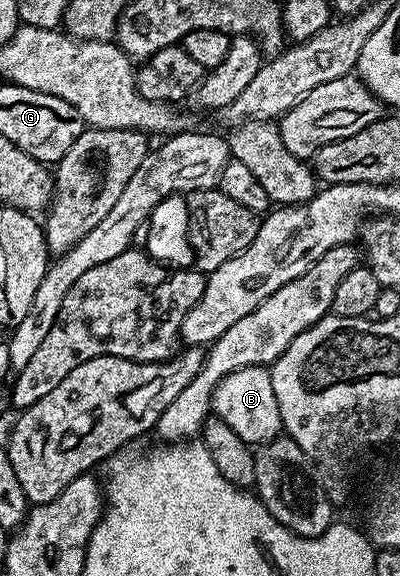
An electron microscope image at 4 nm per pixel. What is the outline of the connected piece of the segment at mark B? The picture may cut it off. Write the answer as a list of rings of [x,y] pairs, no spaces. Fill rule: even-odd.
[[[263,365],[242,367],[226,375],[226,379],[222,379],[222,383],[218,383],[214,391],[212,407],[215,416],[229,424],[238,439],[242,439],[247,445],[259,447],[281,436],[280,412],[278,399],[274,395],[272,375]]]

